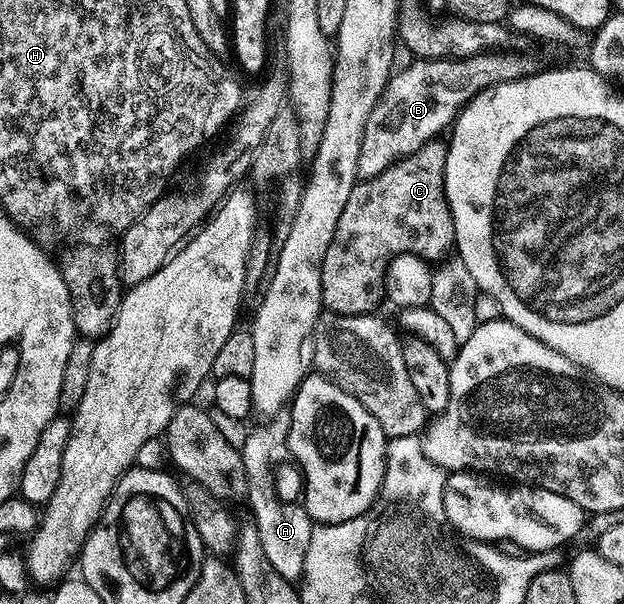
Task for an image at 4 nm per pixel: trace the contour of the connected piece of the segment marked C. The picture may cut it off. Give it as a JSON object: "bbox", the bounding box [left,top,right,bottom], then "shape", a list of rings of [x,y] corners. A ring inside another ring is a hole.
{"bbox":[322,140,455,318],"shape":[[[442,140],[424,144],[424,148],[392,164],[380,176],[360,180],[354,185],[348,204],[344,204],[344,212],[340,212],[332,244],[328,244],[322,265],[322,305],[331,315],[348,318],[374,314],[377,306],[384,302],[388,264],[398,254],[415,254],[434,264],[455,249],[454,225],[444,188],[446,147],[447,143]]]}

